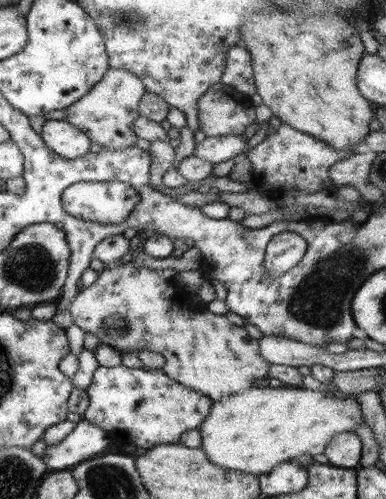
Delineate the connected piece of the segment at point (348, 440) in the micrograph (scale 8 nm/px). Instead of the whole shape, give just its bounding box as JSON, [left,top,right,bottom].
[323,432,363,469]

